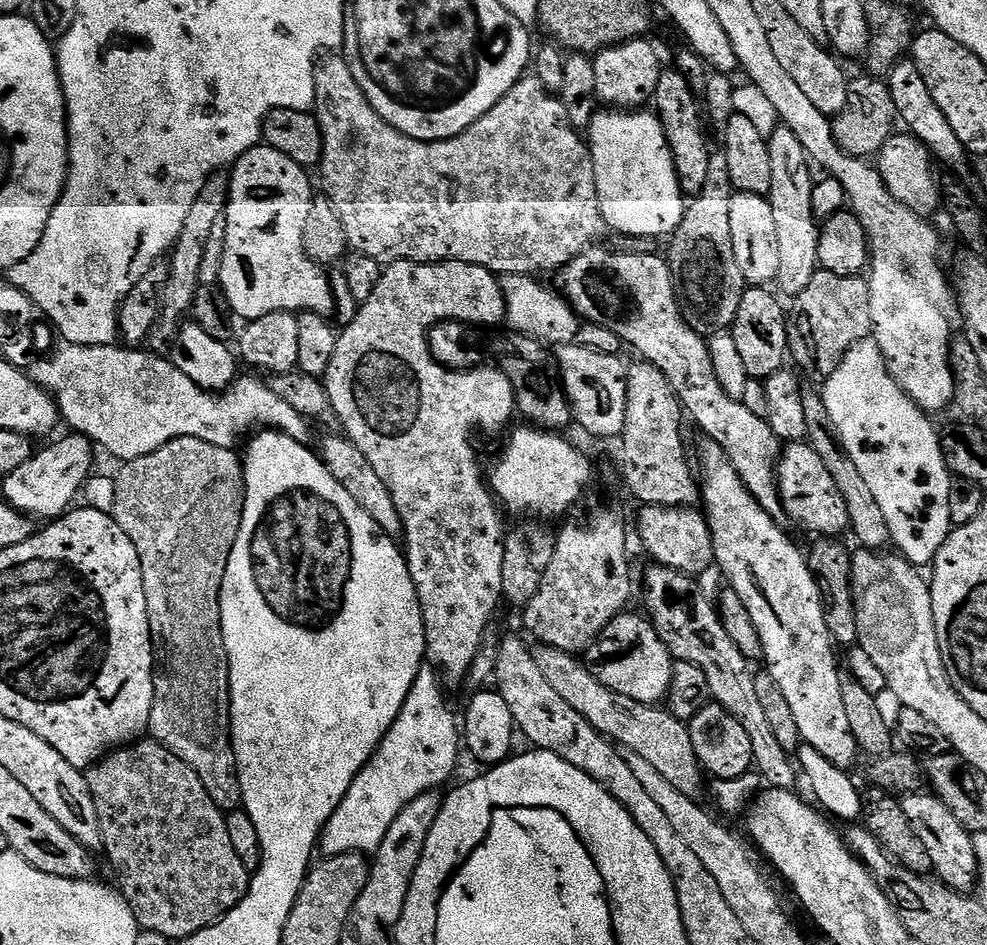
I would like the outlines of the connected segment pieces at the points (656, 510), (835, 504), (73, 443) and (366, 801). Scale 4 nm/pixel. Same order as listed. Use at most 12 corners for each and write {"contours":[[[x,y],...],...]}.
{"contours":[[[647,504],[638,534],[657,565],[715,563],[699,509]],[[807,442],[784,444],[784,516],[820,538],[849,531],[846,501]],[[67,434],[2,481],[3,499],[51,522],[93,475],[94,445]],[[426,662],[320,834],[325,857],[375,854],[390,822],[460,756]]]}

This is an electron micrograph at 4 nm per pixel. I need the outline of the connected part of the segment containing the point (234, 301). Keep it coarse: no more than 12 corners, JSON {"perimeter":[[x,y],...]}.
{"perimeter":[[267,146],[230,172],[219,287],[241,321],[349,324],[304,252],[309,173]]}

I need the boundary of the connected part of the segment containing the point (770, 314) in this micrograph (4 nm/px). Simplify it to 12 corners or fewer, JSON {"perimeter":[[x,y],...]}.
{"perimeter":[[745,287],[730,334],[746,374],[764,380],[790,356],[781,297]]}

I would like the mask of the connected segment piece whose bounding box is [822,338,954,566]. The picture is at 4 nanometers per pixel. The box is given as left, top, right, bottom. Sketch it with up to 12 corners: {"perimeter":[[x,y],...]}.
{"perimeter":[[875,339],[823,384],[836,438],[931,565],[953,530],[941,433]]}

